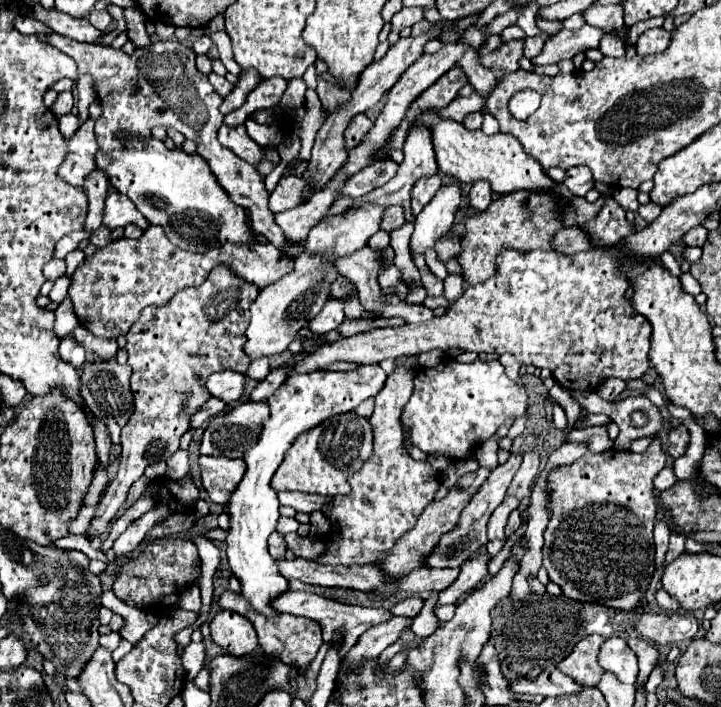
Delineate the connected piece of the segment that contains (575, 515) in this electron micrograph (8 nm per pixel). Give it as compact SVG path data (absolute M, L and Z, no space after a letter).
M658 436L652 438L652 444L648 446L646 452L642 454L634 454L630 450L620 450L620 448L612 448L600 454L584 454L582 458L578 458L576 462L568 464L568 466L556 466L550 470L548 480L546 480L546 492L548 492L548 526L544 532L544 568L548 570L548 576L554 584L558 584L564 592L564 596L572 598L572 600L580 600L580 602L590 602L590 600L600 600L600 602L590 602L590 604L602 604L608 608L616 608L616 610L634 610L642 596L646 594L646 588L650 584L650 578L654 574L654 538L652 538L652 530L656 524L656 498L654 498L654 478L656 474L666 466L666 452L662 448L662 440Z

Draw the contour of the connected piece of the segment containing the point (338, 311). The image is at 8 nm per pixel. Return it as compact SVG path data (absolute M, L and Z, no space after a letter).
M328 300L318 316L310 320L308 330L314 334L326 334L330 330L336 330L344 322L344 306L342 300Z

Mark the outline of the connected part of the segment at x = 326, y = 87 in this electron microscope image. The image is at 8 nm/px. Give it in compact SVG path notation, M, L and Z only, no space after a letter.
M318 78L318 86L316 86L316 94L322 102L324 108L328 108L328 112L334 110L334 106L338 106L342 100L348 100L350 98L350 88L340 88L324 78Z

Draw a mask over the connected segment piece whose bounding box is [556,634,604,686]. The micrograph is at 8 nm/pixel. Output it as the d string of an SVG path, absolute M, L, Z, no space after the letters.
M590 634L586 638L582 638L572 654L568 654L562 662L556 664L556 668L568 676L572 676L574 680L578 680L578 684L586 684L586 686L596 686L600 676L604 674L602 666L596 662L598 656L598 648L602 646L604 638L598 634Z

